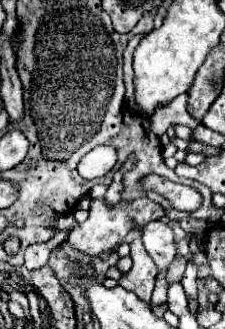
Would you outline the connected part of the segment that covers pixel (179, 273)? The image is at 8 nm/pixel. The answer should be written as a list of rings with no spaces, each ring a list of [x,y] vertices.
[[[175,258],[172,261],[166,275],[169,285],[175,282],[181,282],[185,266],[187,266],[187,258]]]

